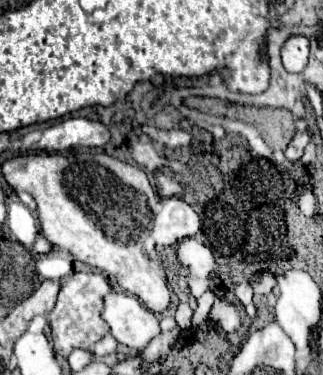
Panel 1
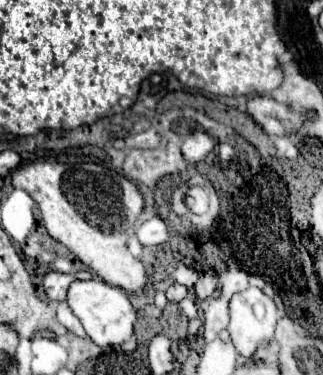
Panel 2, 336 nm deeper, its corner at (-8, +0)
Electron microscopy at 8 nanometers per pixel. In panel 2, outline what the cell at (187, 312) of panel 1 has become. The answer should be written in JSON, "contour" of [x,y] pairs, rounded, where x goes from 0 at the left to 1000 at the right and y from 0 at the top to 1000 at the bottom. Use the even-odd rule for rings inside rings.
{"contour":[[[539,755],[539,760],[526,760],[520,765],[520,776],[514,776],[514,792],[520,792],[520,803],[533,803],[533,808],[557,808],[570,792],[576,792],[576,765],[570,760],[551,760],[551,755]]]}

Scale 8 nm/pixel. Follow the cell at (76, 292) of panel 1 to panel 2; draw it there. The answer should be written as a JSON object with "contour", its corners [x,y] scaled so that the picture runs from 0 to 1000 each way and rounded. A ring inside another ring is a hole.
{"contour":[[[155,723],[142,728],[136,739],[136,771],[142,771],[142,787],[180,808],[204,803],[204,781],[211,781],[211,765],[223,760],[223,749],[248,744],[248,749],[266,749],[279,744],[285,733],[254,723],[254,728],[223,728],[223,733],[192,733],[192,728],[173,728],[173,723]]]}

